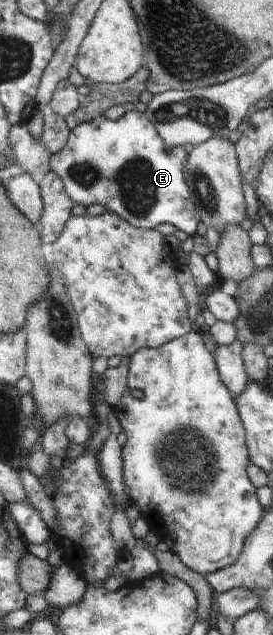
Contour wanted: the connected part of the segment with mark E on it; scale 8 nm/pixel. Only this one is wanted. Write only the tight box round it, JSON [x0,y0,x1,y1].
[50,111,200,237]

